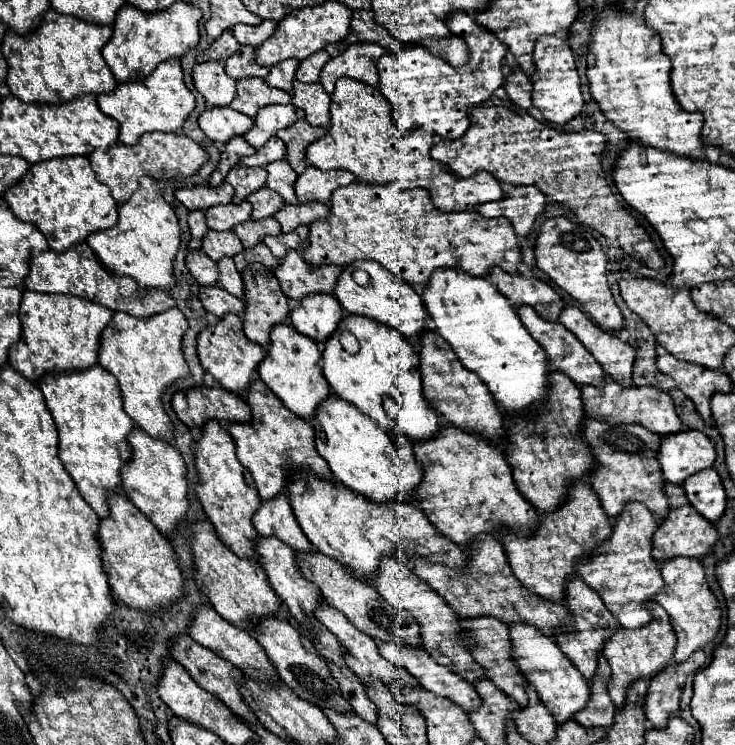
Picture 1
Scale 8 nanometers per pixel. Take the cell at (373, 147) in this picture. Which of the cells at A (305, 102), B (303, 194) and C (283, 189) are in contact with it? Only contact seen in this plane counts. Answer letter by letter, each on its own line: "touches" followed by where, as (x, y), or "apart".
A: touches (329, 112)
B: touches (335, 169)
C: apart

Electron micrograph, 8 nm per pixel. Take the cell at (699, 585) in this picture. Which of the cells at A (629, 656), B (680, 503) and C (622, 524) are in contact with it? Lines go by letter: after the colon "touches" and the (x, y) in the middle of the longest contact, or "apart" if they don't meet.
A: touches (671, 626)
B: touches (681, 556)
C: touches (664, 580)

